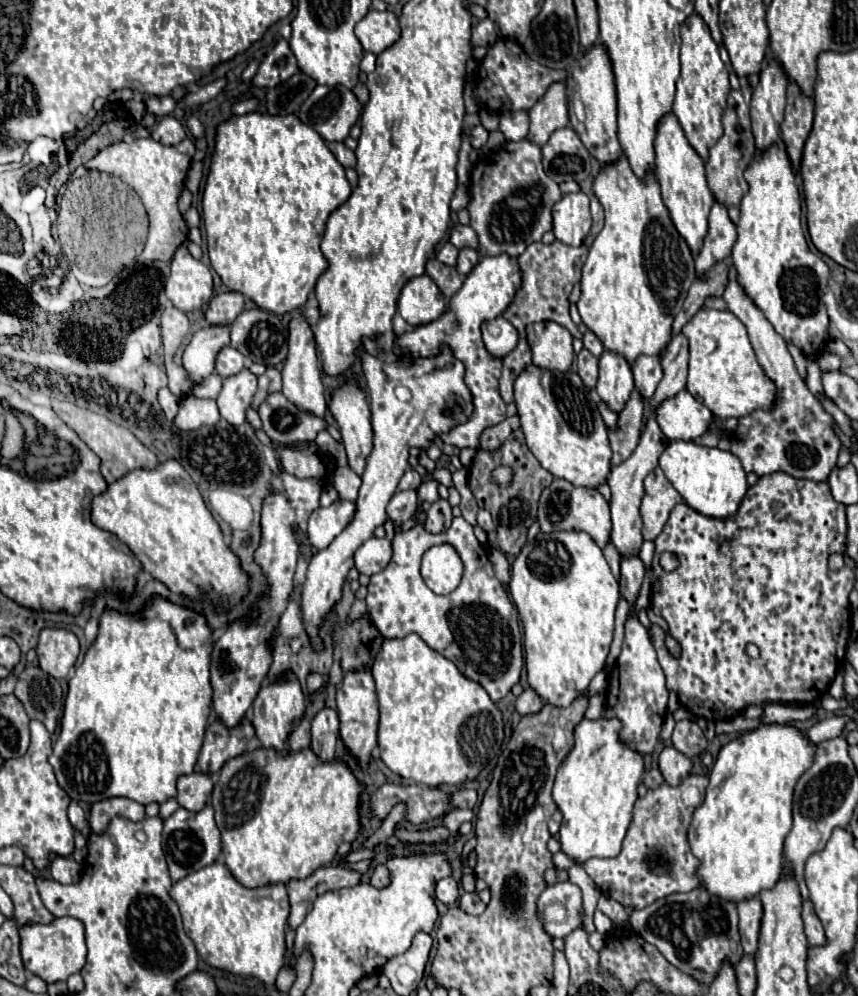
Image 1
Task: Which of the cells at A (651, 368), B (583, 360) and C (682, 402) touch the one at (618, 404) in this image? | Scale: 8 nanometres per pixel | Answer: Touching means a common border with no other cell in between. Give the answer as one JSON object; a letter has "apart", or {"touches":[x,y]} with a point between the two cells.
{"A":{"touches":[632,376]},"B":{"touches":[598,372]},"C":"apart"}

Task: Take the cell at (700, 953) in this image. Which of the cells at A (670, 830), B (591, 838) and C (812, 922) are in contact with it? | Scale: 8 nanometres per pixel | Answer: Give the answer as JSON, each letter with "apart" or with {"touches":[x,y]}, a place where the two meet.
{"A":{"touches":[665,896]},"B":"apart","C":"apart"}

